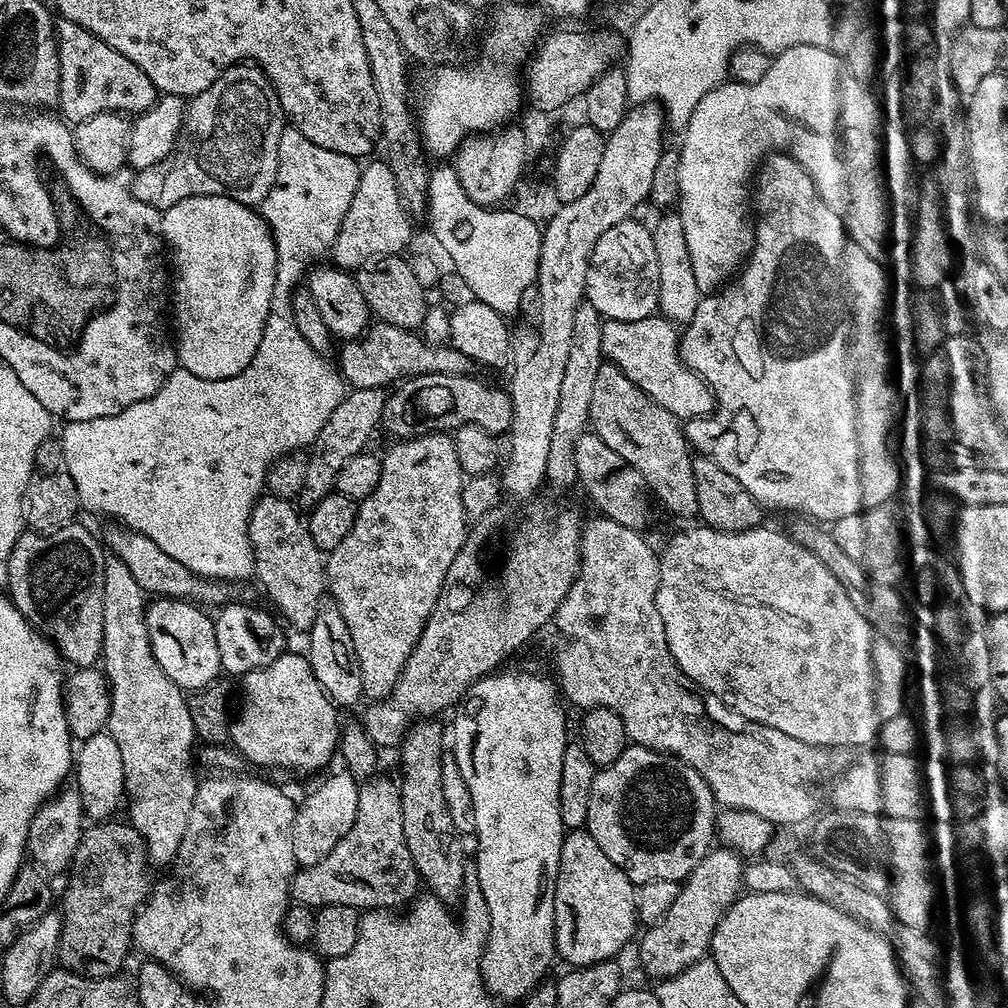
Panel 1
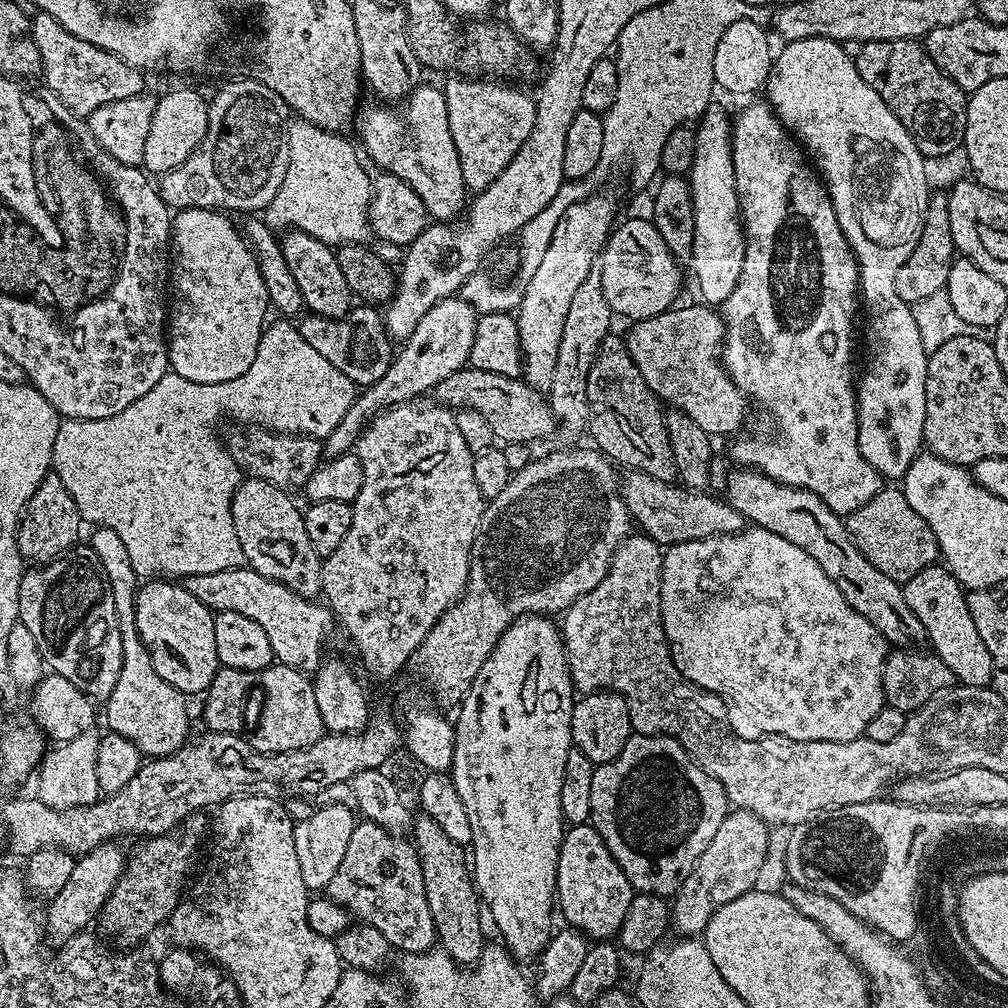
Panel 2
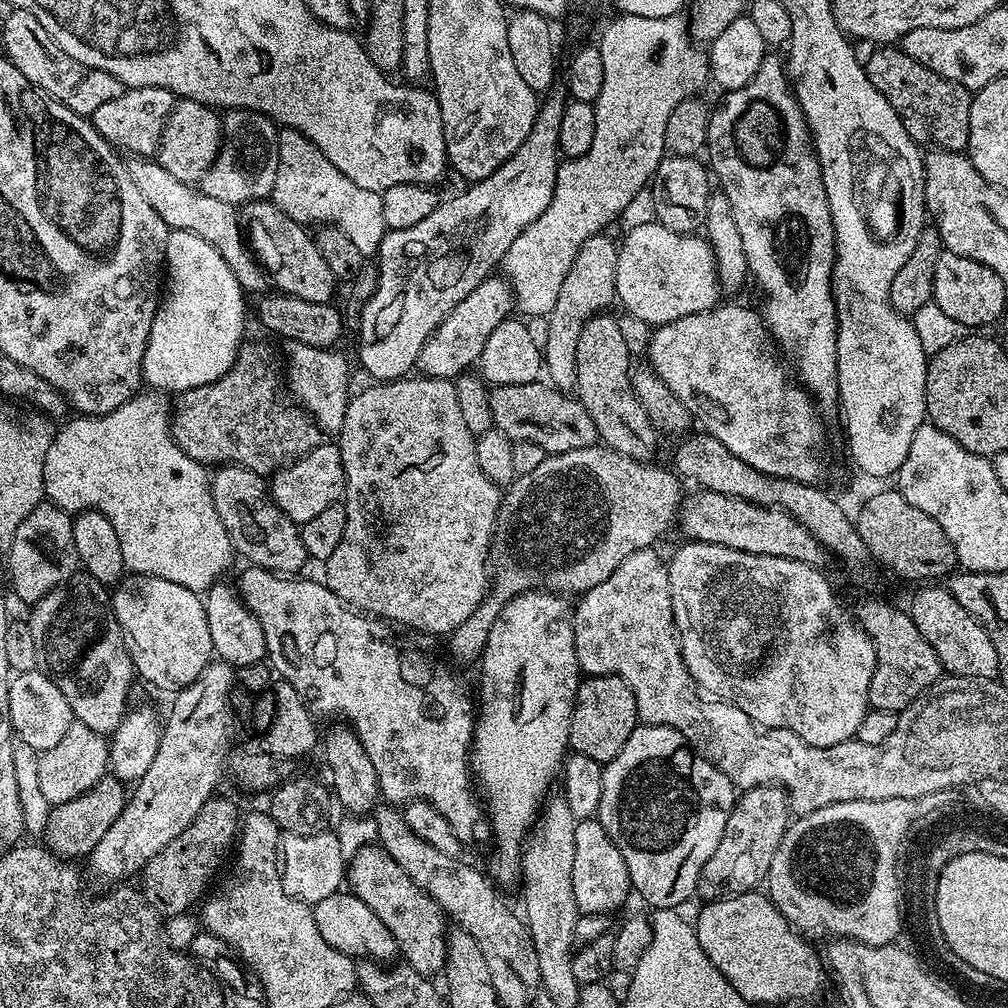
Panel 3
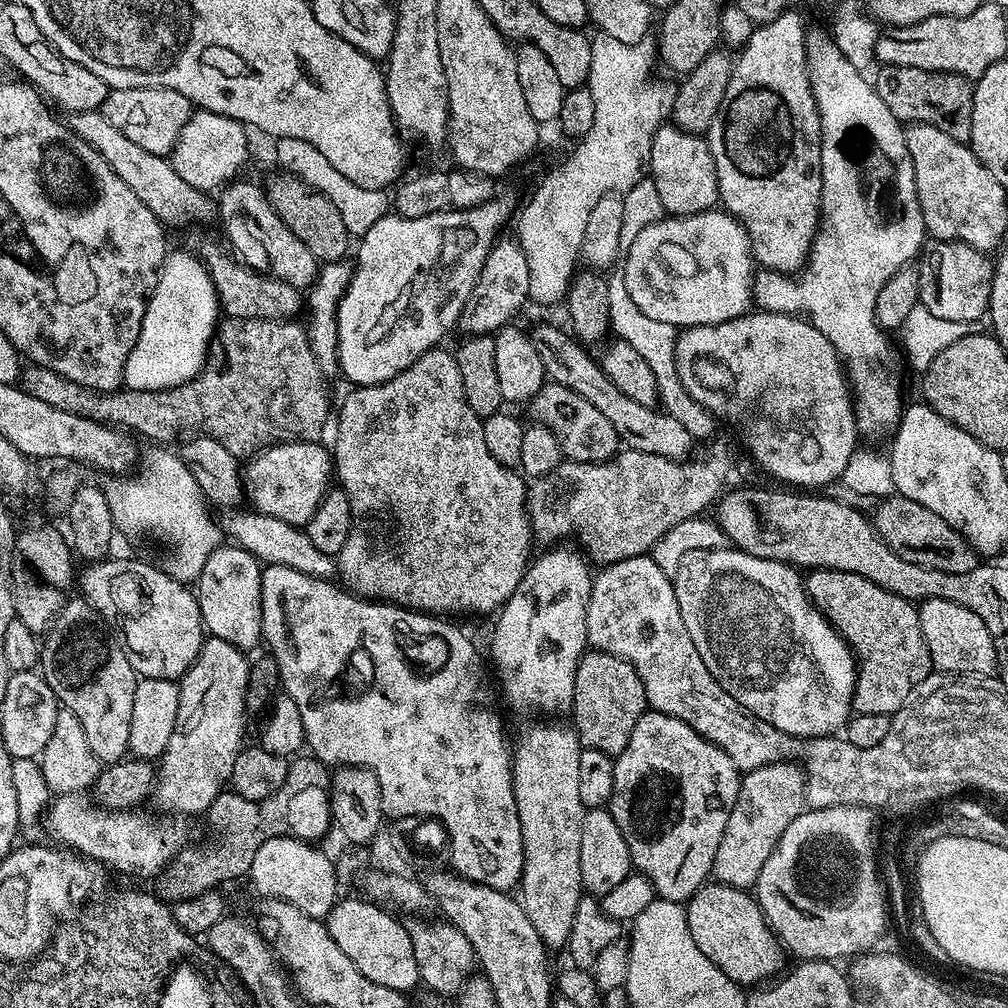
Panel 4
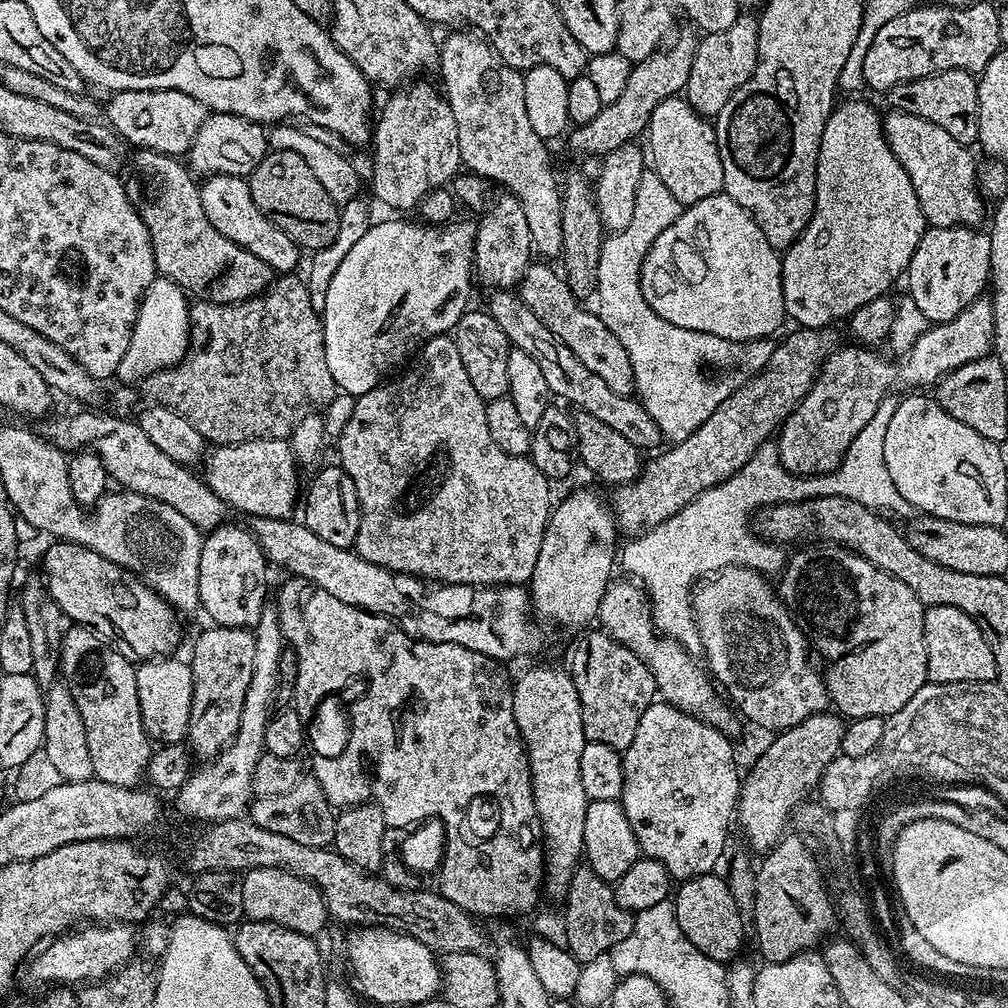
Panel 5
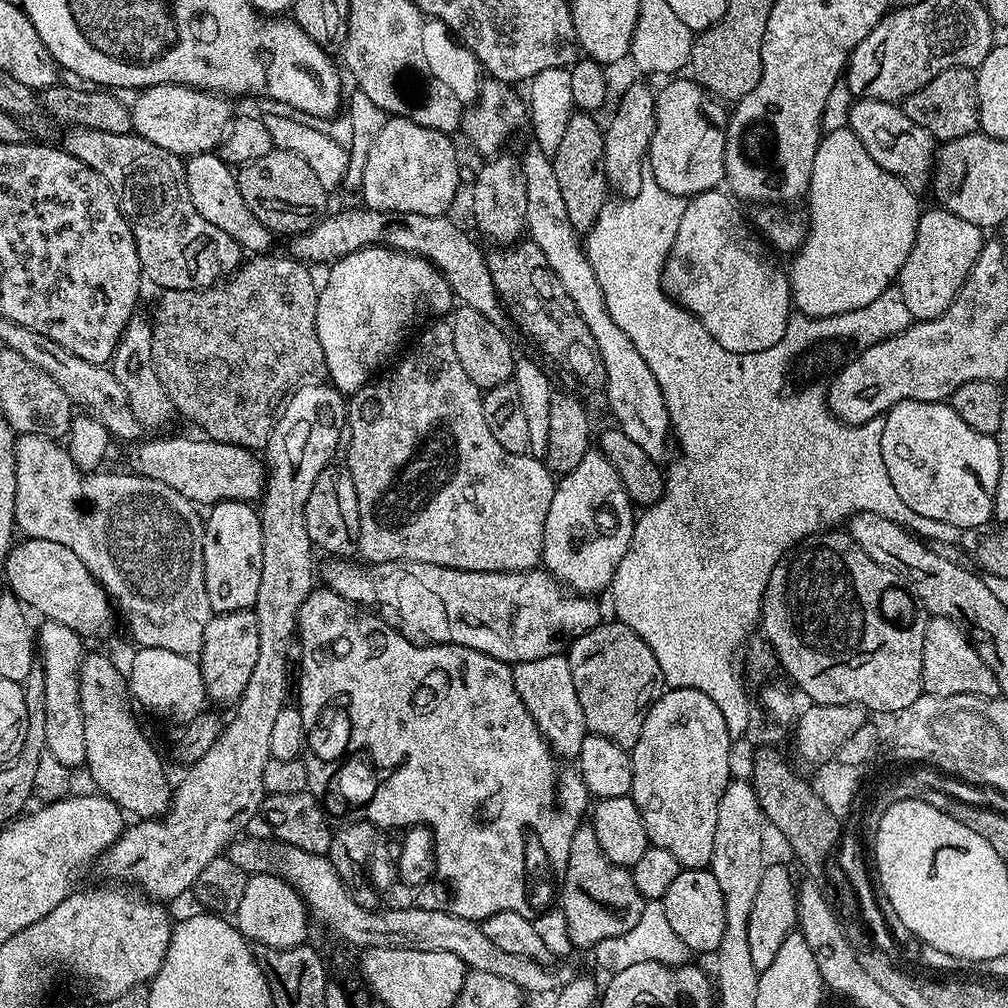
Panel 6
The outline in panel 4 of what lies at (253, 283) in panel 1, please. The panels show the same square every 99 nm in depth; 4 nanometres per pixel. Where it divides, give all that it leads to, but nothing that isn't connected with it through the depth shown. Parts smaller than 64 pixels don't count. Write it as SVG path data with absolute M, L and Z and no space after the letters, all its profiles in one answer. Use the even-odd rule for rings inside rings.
M169 251L164 257L164 265L160 271L156 273L156 285L152 287L152 295L148 297L148 305L146 306L146 314L142 318L142 330L138 334L138 342L134 342L134 350L130 350L130 358L126 358L126 370L124 371L124 388L133 388L139 392L157 392L158 390L166 390L174 386L182 386L186 382L190 382L194 377L200 375L201 370L208 363L210 355L210 347L208 343L213 343L214 337L218 332L218 325L222 320L222 309L220 306L220 295L216 292L216 284L212 280L212 276L208 273L208 268L204 265L199 255L188 252L172 252Z

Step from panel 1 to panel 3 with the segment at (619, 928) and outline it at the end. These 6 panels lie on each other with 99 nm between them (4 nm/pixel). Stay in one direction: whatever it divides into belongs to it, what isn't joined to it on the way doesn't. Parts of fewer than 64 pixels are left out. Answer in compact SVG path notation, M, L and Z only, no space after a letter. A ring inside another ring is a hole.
M593 818L590 820L577 820L576 829L574 830L574 902L580 913L602 914L603 912L615 913L615 908L620 908L628 900L628 892L633 891L630 882L630 874L626 870L626 858L618 854L618 846L610 842L610 834L602 830L599 820Z

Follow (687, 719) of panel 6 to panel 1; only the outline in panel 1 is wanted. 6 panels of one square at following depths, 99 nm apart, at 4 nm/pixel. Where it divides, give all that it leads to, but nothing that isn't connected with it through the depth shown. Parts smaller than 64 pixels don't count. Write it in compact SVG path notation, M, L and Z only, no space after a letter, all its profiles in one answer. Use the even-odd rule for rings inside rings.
M629 743L613 764L605 764L597 771L590 786L590 810L586 831L594 838L594 842L598 842L598 846L602 846L602 854L606 854L606 858L610 858L610 862L614 862L618 870L625 872L633 885L646 885L655 880L682 882L711 849L711 840L714 840L716 834L714 810L716 803L712 788L693 767L683 764L677 756ZM663 787L672 792L669 800ZM684 808L688 811L688 827L684 830L684 838L676 839L674 837L684 828Z

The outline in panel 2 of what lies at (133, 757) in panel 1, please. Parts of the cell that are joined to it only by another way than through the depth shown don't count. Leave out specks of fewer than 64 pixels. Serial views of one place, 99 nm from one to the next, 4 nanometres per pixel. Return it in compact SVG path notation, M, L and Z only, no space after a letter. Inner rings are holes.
M93 527L92 552L95 563L98 565L103 577L108 582L108 592L114 598L116 617L118 618L118 630L120 631L120 653L124 661L120 663L120 673L112 687L112 693L108 695L106 707L108 707L108 728L117 732L122 738L134 742L136 749L145 757L170 756L176 752L189 739L188 733L188 704L185 693L179 692L170 682L158 678L154 666L150 662L150 656L140 635L136 633L136 594L138 591L138 577L134 566L130 566L130 554L126 551L126 545L122 538L114 534L109 528Z

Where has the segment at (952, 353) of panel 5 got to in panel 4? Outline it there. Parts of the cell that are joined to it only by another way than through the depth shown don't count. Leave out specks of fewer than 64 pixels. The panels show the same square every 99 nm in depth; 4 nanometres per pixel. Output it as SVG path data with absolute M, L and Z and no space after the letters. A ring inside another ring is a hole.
M750 310L730 322L685 328L676 337L676 365L678 366L678 378L682 378L682 386L686 386L690 398L694 398L694 402L701 404L705 412L713 417L721 416L722 419L736 424L739 420L746 419L751 412L756 412L756 416L750 417L744 424L744 444L746 447L752 448L753 458L774 479L785 480L788 483L785 485L795 486L800 490L820 490L823 489L820 488L823 484L832 484L835 480L837 483L843 477L850 458L858 451L858 444L856 444L856 436L858 437L856 406L848 383L848 377L844 370L842 357L834 350L830 338L826 338L826 334L822 334L822 330L818 330L814 325L799 316Z

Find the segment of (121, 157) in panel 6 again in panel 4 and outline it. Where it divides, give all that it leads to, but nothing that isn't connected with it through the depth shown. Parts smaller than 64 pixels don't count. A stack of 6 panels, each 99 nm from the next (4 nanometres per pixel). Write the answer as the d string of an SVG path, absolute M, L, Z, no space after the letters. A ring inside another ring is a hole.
M212 240L202 241L198 249L200 259L216 284L216 292L220 295L220 306L225 317L263 320L291 320L299 317L299 312L302 312L306 304L301 289L290 286L290 282L282 282L274 275L255 272L253 268L237 262L225 252Z

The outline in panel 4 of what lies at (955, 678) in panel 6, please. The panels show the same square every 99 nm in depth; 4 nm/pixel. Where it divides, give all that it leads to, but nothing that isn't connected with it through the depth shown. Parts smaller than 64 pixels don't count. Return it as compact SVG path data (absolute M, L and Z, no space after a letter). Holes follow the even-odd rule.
M930 598L919 601L918 611L922 638L926 638L932 666L937 673L953 676L990 676L997 671L994 638L990 638L990 630L986 630L986 622L982 622L982 618L974 614L974 610L967 609L966 606L958 606L958 602L946 602L946 598Z

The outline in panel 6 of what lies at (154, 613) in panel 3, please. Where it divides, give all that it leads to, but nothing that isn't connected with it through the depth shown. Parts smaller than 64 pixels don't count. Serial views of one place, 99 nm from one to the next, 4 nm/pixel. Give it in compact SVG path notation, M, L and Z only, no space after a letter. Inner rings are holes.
M24 538L13 543L12 550L8 554L8 560L2 566L2 572L8 579L7 587L20 600L20 603L27 606L44 620L62 622L62 626L70 626L82 638L88 636L108 636L112 632L112 612L114 616L114 604L104 587L92 577L90 570L86 570L86 562L74 554L74 550L66 550L62 542L50 542L49 540L34 540Z

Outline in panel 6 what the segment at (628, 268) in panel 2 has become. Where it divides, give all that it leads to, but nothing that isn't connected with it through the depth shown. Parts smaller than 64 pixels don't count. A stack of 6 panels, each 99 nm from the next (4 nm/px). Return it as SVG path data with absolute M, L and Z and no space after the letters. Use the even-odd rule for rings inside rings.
M724 190L703 192L685 203L682 222L678 222L678 234L674 234L674 246L670 246L670 254L664 263L662 283L665 292L677 304L697 316L702 326L710 330L714 342L724 344L731 352L750 354L774 346L774 342L786 334L786 322L794 305L789 273L785 269L783 272L768 257L765 241L750 224L748 229L743 214L736 207L737 201Z

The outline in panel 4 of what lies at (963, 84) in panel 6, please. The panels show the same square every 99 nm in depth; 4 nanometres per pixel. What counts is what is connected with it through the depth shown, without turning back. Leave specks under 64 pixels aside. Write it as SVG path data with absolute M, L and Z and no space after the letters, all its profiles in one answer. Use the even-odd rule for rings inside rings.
M885 65L879 69L874 87L878 98L886 102L890 114L905 125L925 124L938 126L942 134L950 134L960 144L968 144L972 138L974 118L973 81L953 72L931 72L910 66Z

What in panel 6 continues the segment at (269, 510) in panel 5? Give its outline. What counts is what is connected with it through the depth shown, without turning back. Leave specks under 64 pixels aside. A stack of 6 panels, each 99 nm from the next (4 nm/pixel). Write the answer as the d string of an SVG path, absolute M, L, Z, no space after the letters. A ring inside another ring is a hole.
M168 436L165 440L148 440L144 438L135 445L136 448L128 456L128 464L137 476L149 476L158 482L166 482L178 494L191 500L197 506L211 506L221 500L242 500L256 502L261 499L266 483L266 468L263 463L255 460L253 449L243 448L237 444L223 444L217 440L199 438L191 440L188 436Z

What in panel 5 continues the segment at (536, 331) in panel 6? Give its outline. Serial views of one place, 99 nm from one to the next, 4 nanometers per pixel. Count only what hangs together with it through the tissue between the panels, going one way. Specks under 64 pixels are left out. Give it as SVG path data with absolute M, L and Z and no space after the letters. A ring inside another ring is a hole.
M533 262L525 270L524 276L518 285L518 294L534 315L548 327L550 334L554 334L564 345L586 366L586 370L594 370L614 394L632 396L636 391L636 379L634 378L634 366L630 366L630 354L626 354L626 346L610 334L595 311L592 312L570 290L567 279L559 271L551 268L551 263ZM560 275L560 276L559 276Z

